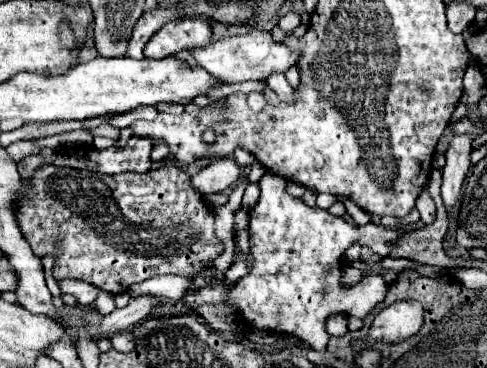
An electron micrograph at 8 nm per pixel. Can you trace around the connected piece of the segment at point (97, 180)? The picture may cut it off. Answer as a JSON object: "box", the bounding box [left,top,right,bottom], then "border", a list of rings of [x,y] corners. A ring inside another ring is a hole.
{"box":[17,164,223,294],"border":[[[175,164],[157,166],[145,174],[123,172],[115,176],[75,168],[41,166],[33,174],[31,182],[31,186],[23,186],[23,198],[17,206],[19,226],[35,256],[55,256],[55,280],[77,278],[103,292],[117,294],[127,292],[129,286],[153,276],[193,276],[223,254],[223,244],[215,236],[213,208],[203,202],[203,194],[191,186],[189,174]],[[59,242],[63,246],[63,254],[57,252],[55,244]]]}

